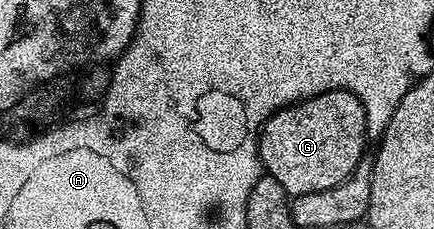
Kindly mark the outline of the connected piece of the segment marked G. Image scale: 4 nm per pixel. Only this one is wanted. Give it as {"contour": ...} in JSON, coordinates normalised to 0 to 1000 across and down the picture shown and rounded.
{"contour":[[[760,393],[740,419],[721,419],[705,428],[700,445],[682,445],[675,463],[657,463],[636,498],[624,502],[606,541],[604,568],[597,572],[597,694],[606,703],[606,738],[611,760],[638,786],[647,803],[657,843],[666,856],[684,847],[710,847],[712,838],[749,838],[758,821],[767,821],[776,803],[786,803],[797,786],[823,716],[841,686],[836,633],[848,633],[850,607],[846,598],[846,476],[832,454],[832,437],[823,419],[813,419],[813,402],[802,393]]]}

